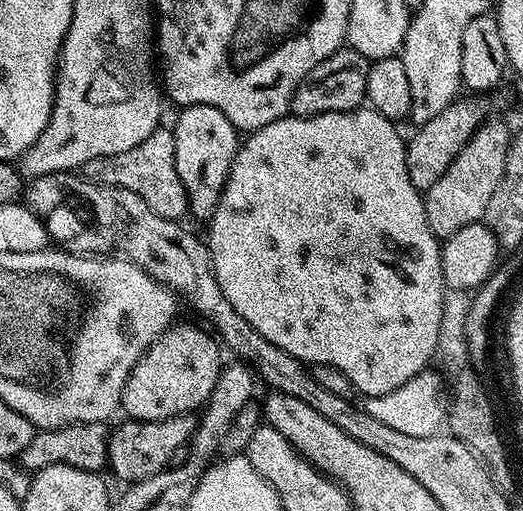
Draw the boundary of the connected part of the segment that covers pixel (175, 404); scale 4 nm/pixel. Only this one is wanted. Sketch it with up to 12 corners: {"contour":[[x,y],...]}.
{"contour":[[176,324],[126,378],[125,417],[165,420],[208,403],[222,348]]}

